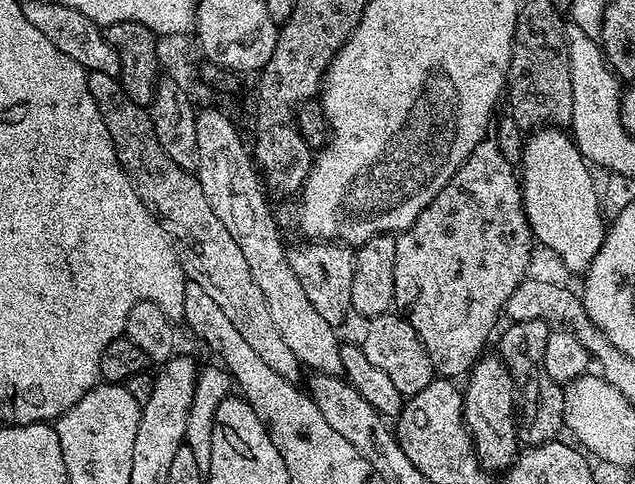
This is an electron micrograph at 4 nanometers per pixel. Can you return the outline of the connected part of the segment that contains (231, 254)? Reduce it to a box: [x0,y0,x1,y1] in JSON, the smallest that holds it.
[89,73,302,383]

